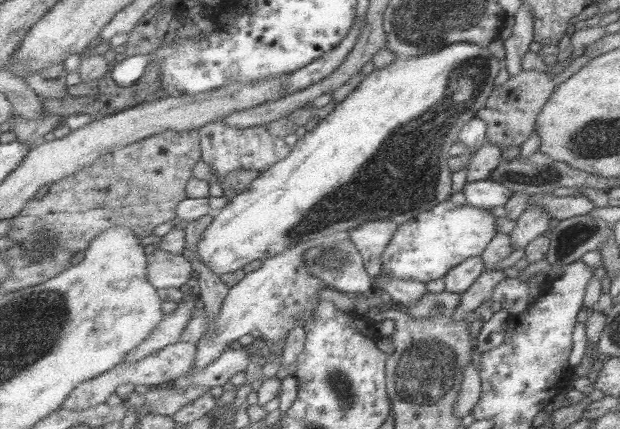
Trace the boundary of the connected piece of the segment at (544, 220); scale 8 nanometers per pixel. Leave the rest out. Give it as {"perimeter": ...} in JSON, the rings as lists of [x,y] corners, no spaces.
{"perimeter":[[[535,202],[527,205],[515,221],[515,227],[508,233],[511,238],[511,250],[525,248],[533,238],[548,231],[550,219],[551,216],[545,214],[539,206],[535,206]]]}

